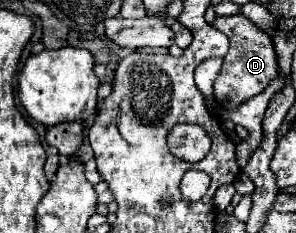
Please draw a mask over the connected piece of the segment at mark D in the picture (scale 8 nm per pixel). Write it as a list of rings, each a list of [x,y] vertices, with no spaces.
[[[216,16],[212,26],[224,32],[230,40],[230,50],[224,56],[222,70],[214,80],[214,94],[224,108],[234,110],[248,98],[260,94],[276,78],[278,68],[276,68],[274,44],[272,38],[254,22],[250,22],[246,16]]]

